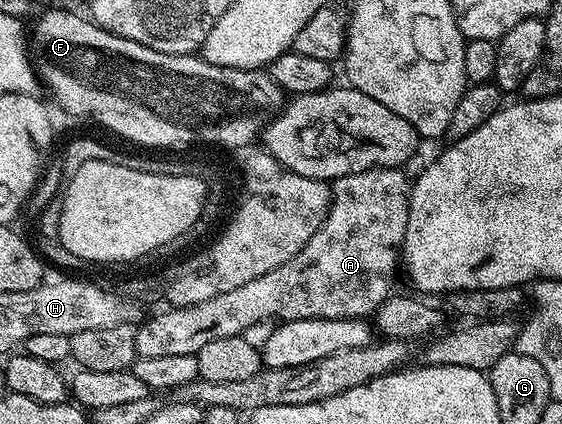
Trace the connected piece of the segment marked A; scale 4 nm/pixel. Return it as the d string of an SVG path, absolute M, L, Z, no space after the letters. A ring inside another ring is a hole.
M369 168L366 172L347 174L332 181L332 204L329 205L329 213L319 226L317 232L311 236L310 240L306 242L298 253L294 254L285 264L279 265L277 269L273 269L261 277L255 277L253 281L249 281L246 285L239 286L229 293L219 294L209 301L199 302L198 304L187 305L185 307L173 306L168 309L170 312L161 312L158 316L151 317L146 324L138 323L136 325L137 333L135 334L135 350L137 351L137 355L143 358L167 358L167 354L196 355L207 342L211 342L215 338L240 336L248 328L260 325L262 322L269 322L272 316L275 318L274 321L277 322L306 320L307 318L327 318L328 320L351 318L352 320L360 320L372 317L380 304L391 295L392 288L389 287L393 284L393 271L399 268L399 249L405 242L405 231L407 230L407 222L409 221L409 194L411 184L408 179L405 181L403 173L404 171L401 168Z

